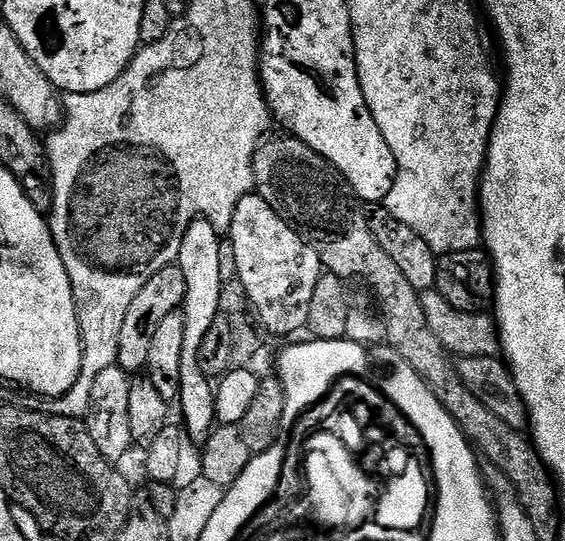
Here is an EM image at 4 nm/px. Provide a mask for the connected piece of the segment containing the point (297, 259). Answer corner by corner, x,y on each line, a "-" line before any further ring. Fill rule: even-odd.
250,193
238,200
238,208
234,212
232,226
226,231
227,241
234,244
234,257
238,259
236,269
237,279
240,280
254,308
260,318
260,325
270,335
272,334
296,334
303,331
308,325
310,316
310,300
314,297
314,287
318,284
322,267
316,247
301,236
262,196
258,193

